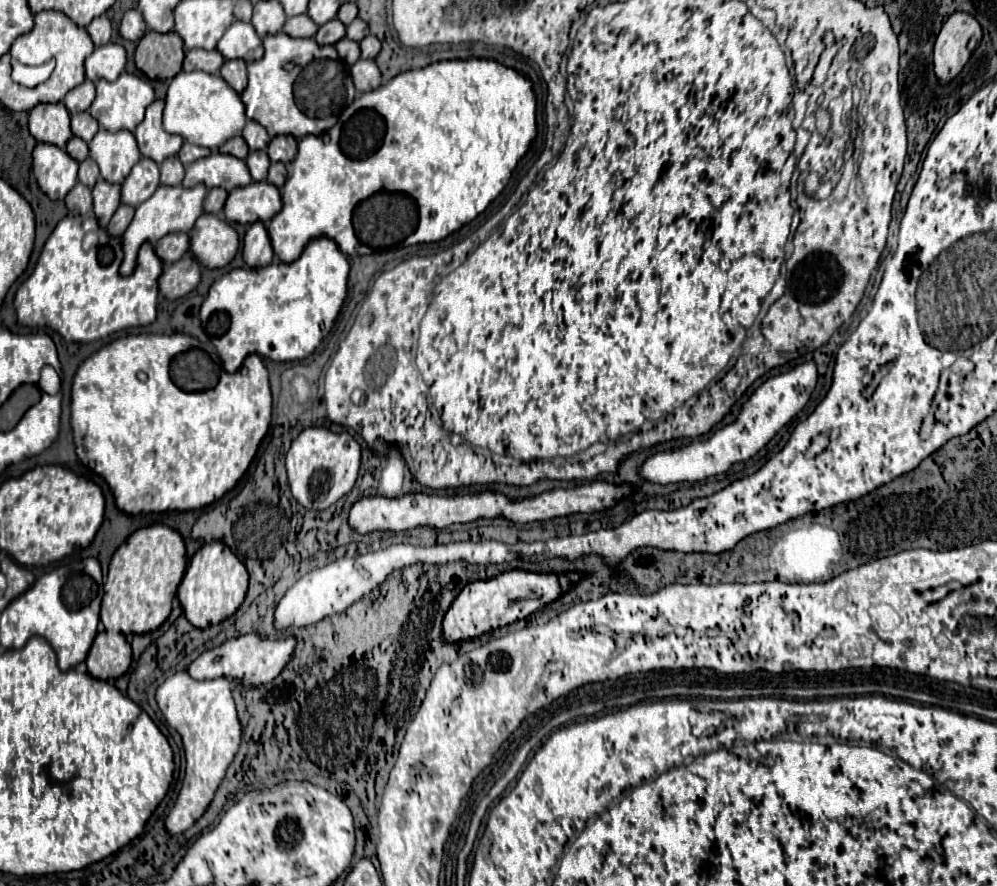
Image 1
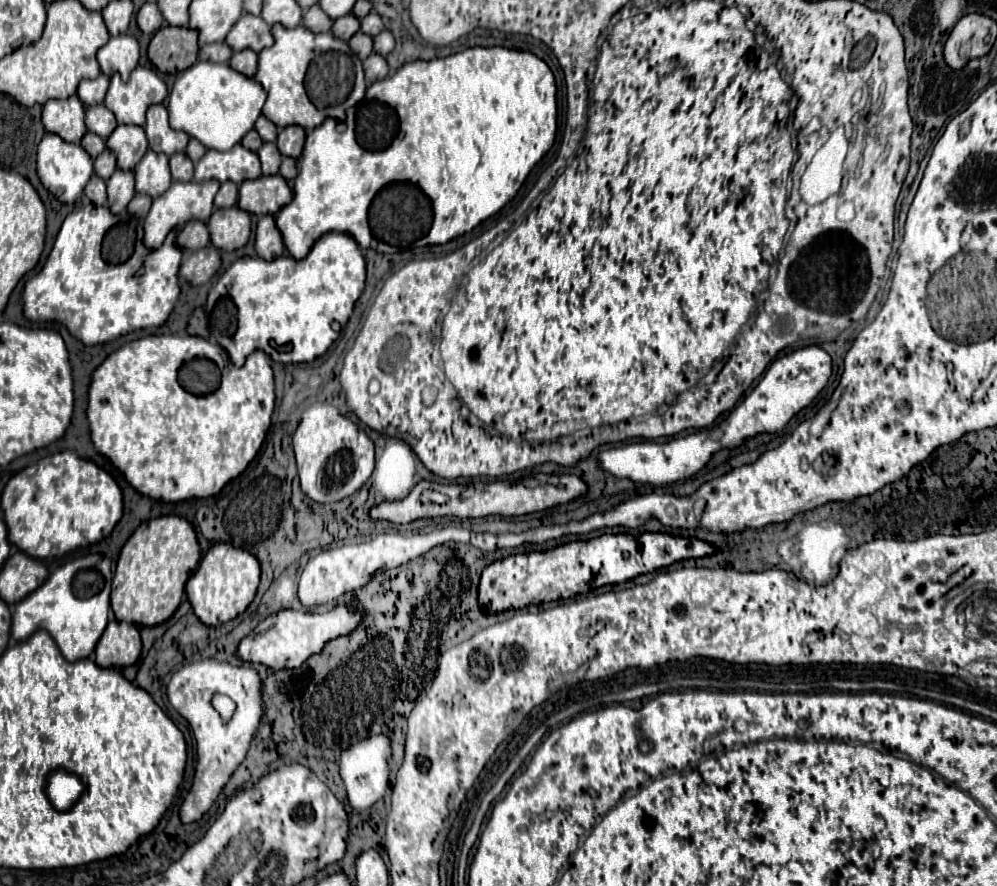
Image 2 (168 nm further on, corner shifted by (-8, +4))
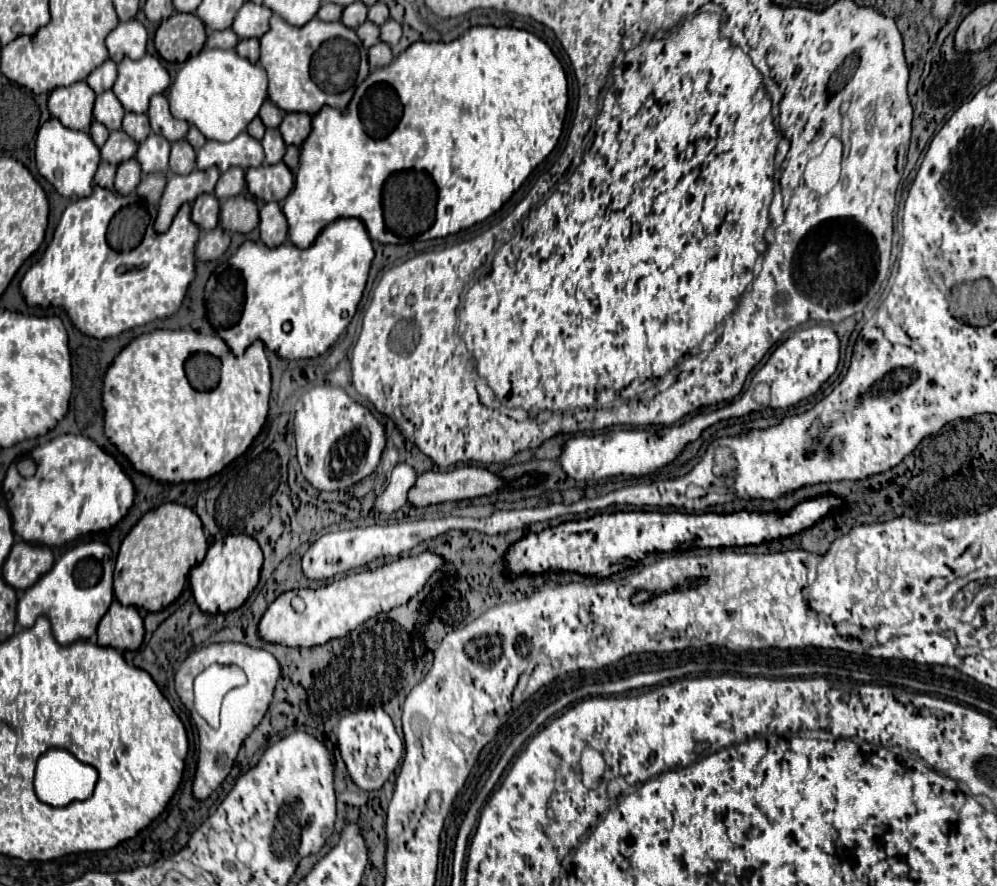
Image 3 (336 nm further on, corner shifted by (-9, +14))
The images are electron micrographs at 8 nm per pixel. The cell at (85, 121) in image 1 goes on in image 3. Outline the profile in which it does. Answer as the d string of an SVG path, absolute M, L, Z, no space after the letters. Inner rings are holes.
M107 90L103 94L97 96L95 100L95 120L105 124L109 130L119 130L121 128L121 120L125 116L125 108L123 104L117 100L117 96L113 94L113 90Z

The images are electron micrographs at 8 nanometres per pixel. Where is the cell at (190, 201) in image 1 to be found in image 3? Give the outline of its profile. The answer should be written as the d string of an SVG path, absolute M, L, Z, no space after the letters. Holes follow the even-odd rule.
M207 168L207 170L193 170L191 174L173 174L165 186L163 198L159 202L159 214L155 220L155 228L157 232L165 232L177 210L185 204L185 202L193 202L199 194L205 192L213 192L215 184L219 180L219 170L217 168Z

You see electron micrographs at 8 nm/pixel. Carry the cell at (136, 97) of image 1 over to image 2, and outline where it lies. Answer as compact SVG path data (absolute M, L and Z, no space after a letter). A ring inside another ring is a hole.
M138 66L136 70L132 70L128 82L124 82L120 74L114 74L110 78L104 106L114 112L118 124L144 126L146 110L152 104L160 104L166 94L166 84L156 76L156 72Z

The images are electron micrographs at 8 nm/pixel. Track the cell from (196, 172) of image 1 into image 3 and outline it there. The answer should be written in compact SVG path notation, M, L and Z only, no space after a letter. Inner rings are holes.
M241 132L231 142L217 142L207 140L207 144L197 152L197 168L207 170L209 166L217 166L219 172L227 172L231 166L239 168L251 168L265 164L265 154L261 148L261 142L249 136L247 132Z

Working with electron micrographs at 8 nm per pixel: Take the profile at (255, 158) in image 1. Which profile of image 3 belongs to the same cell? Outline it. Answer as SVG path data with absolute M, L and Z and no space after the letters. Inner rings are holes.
M269 128L261 140L263 144L263 150L265 150L265 158L267 158L267 164L277 164L281 162L285 150L287 150L287 144L281 136L281 132L277 128Z

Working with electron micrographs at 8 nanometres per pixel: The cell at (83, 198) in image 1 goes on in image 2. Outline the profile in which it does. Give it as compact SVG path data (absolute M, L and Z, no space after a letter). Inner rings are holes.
M92 176L90 182L84 188L84 194L96 206L104 206L106 204L106 184L104 184L104 180L98 178L98 176Z

